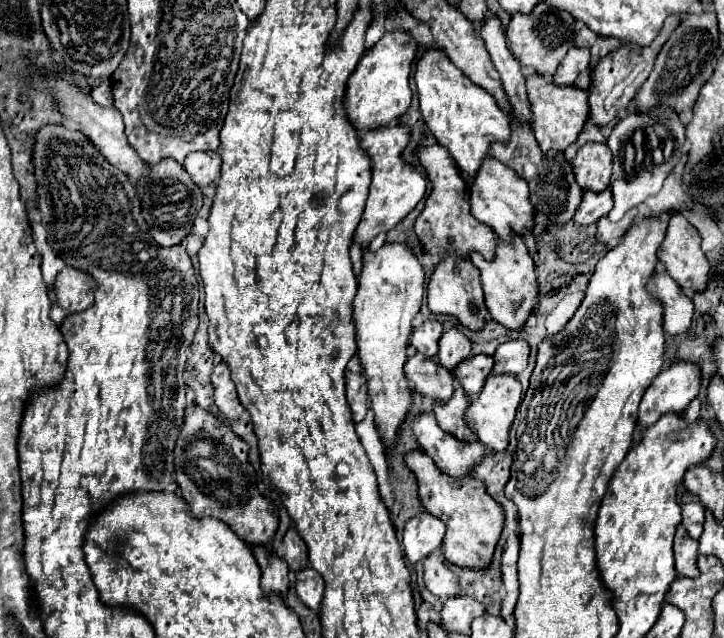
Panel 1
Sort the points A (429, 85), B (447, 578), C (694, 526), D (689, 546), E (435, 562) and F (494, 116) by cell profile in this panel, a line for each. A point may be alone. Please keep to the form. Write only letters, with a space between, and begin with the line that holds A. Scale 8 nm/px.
A F
B E
C
D

